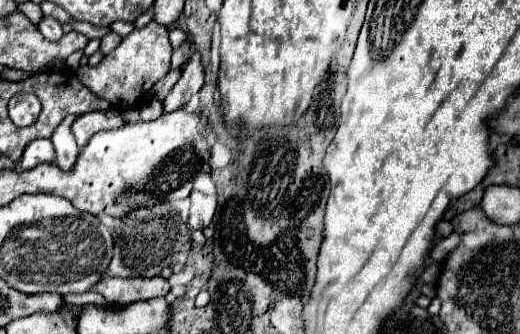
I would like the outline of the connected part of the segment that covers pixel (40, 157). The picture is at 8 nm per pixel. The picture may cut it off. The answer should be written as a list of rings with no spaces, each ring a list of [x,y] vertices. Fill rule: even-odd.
[[[35,139],[23,152],[21,158],[21,166],[25,170],[35,168],[37,164],[45,164],[45,162],[55,162],[55,148],[50,139]]]

